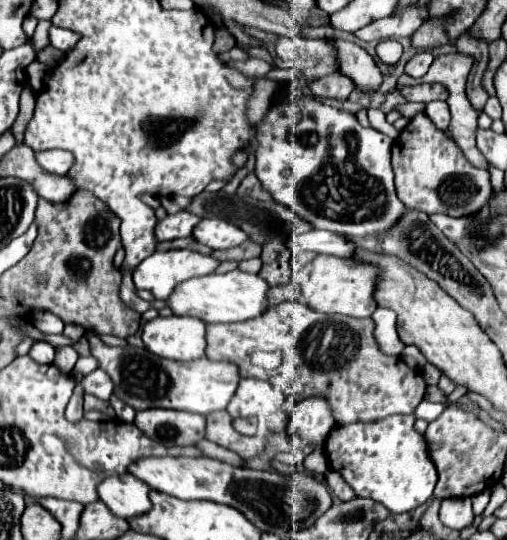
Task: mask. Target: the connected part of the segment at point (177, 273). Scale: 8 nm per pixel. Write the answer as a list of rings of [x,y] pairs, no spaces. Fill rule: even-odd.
[[[165,250],[165,252],[153,252],[151,256],[147,256],[133,272],[133,282],[137,290],[149,290],[153,292],[153,296],[157,300],[167,300],[173,290],[189,280],[189,278],[197,278],[197,276],[207,276],[213,274],[219,266],[219,260],[211,258],[211,256],[203,256],[199,252],[193,250]]]

